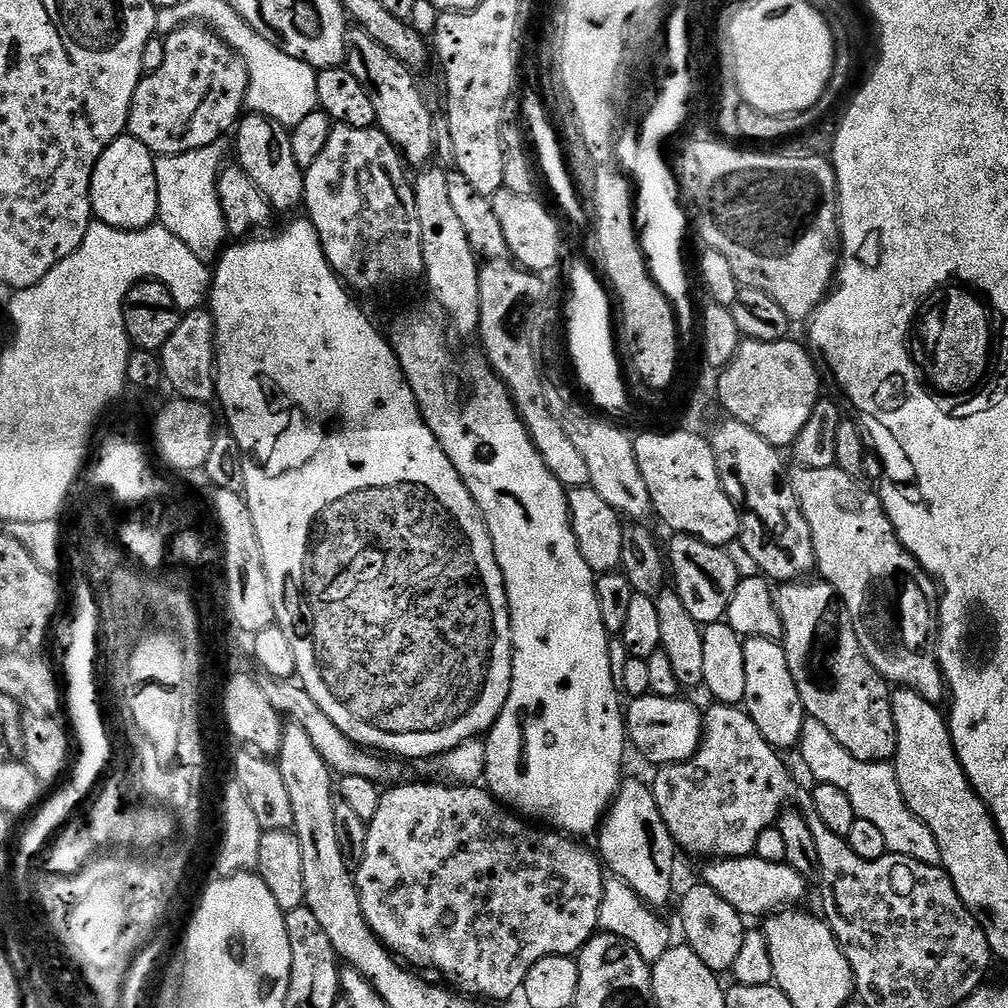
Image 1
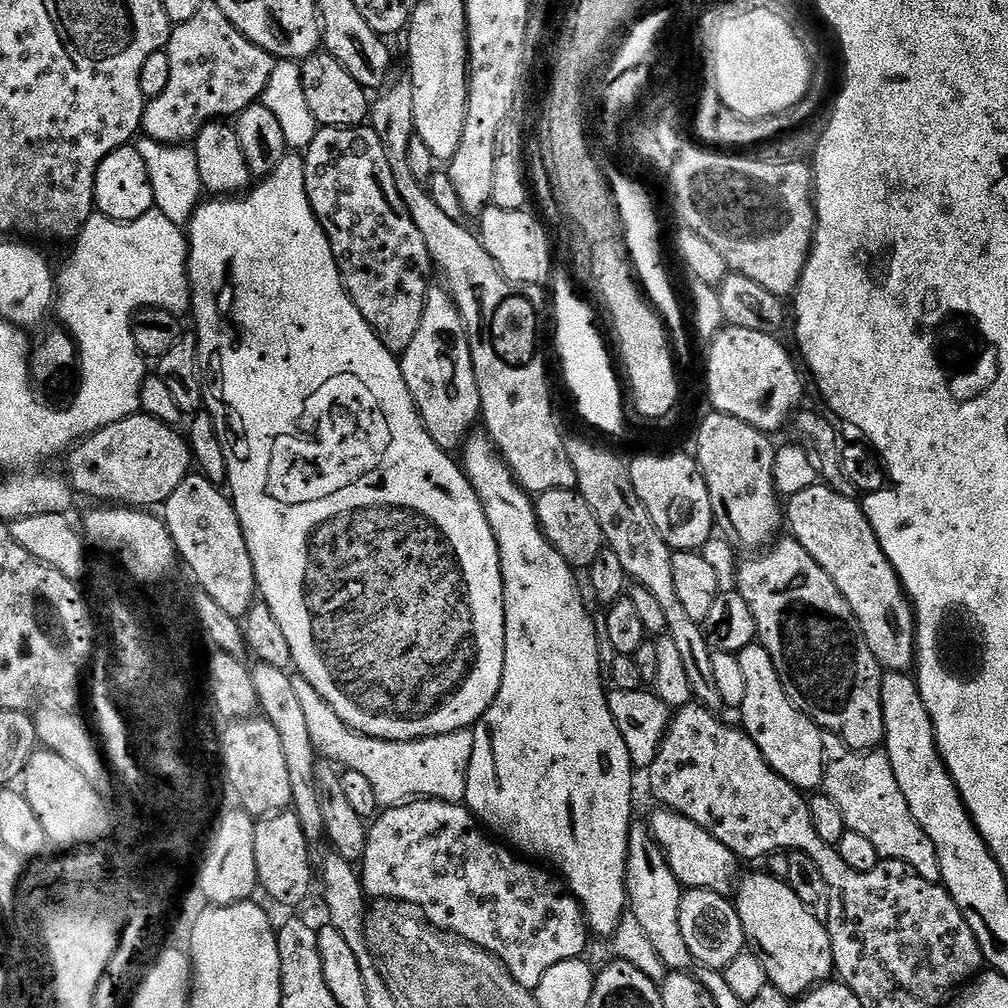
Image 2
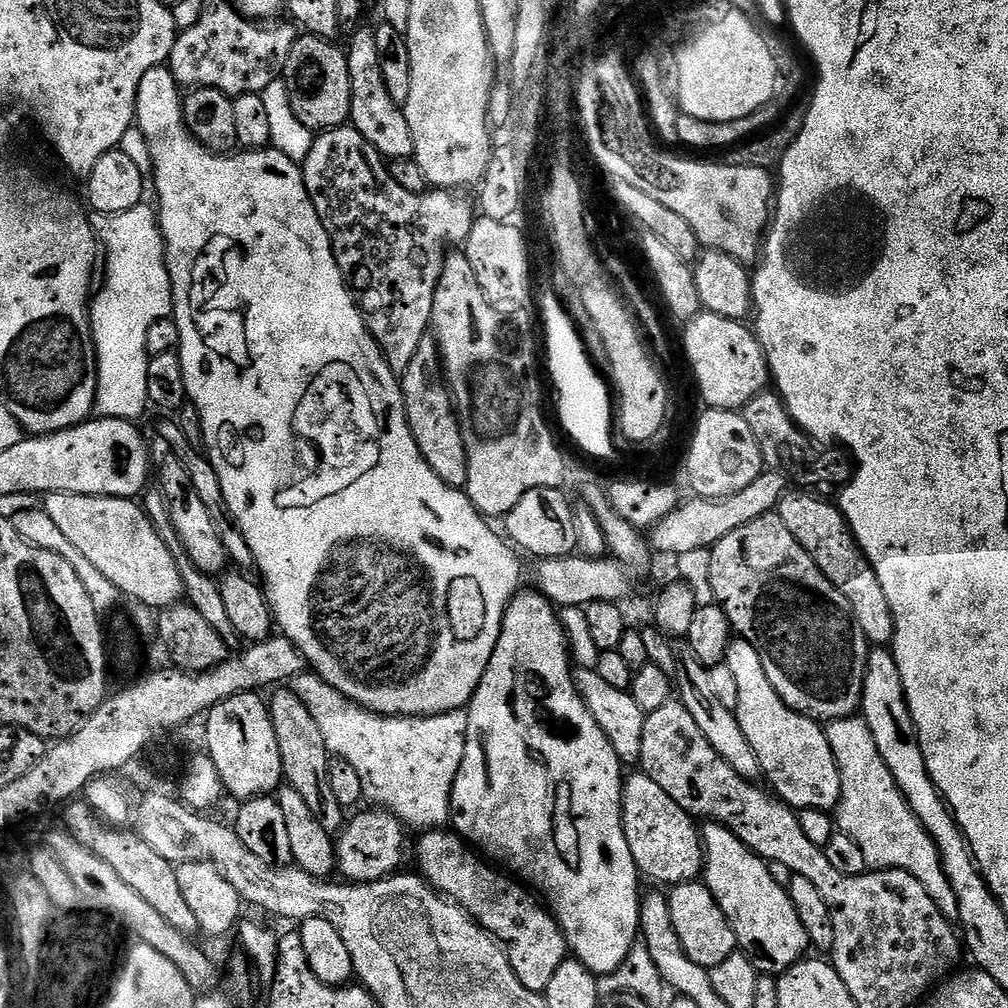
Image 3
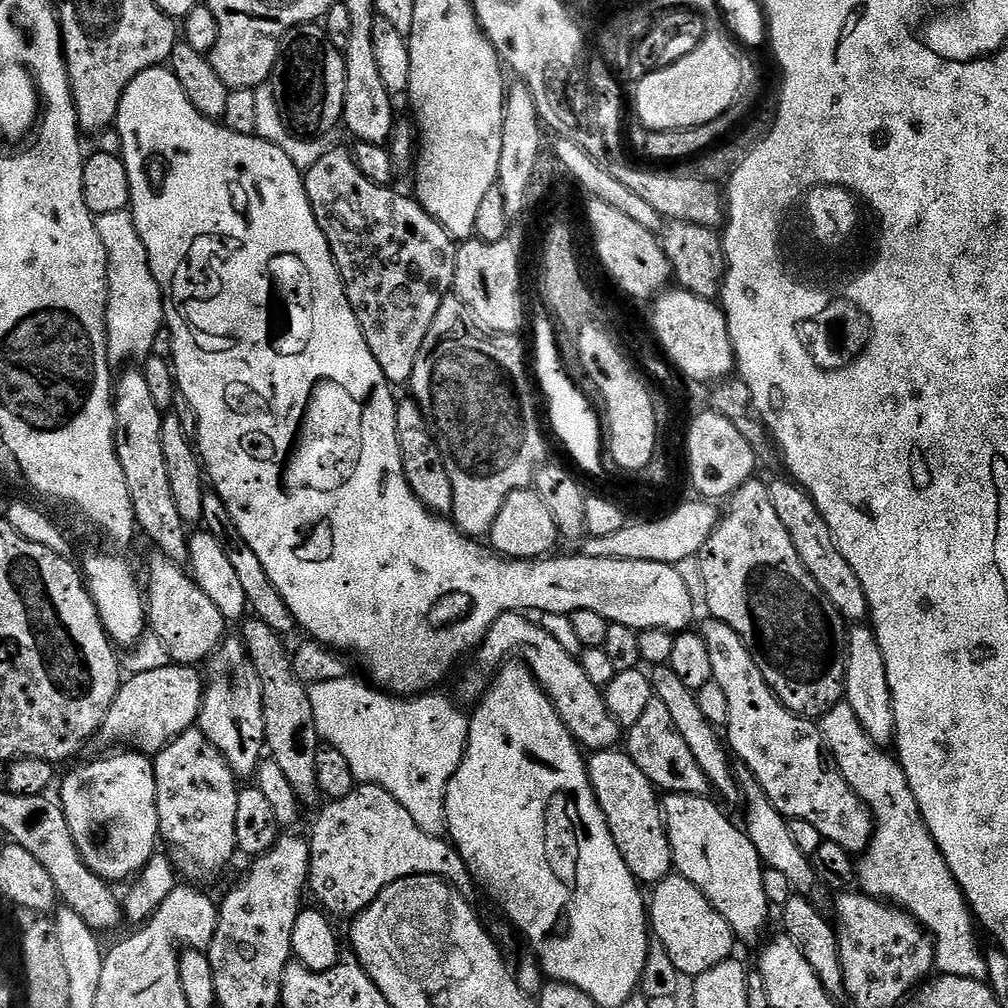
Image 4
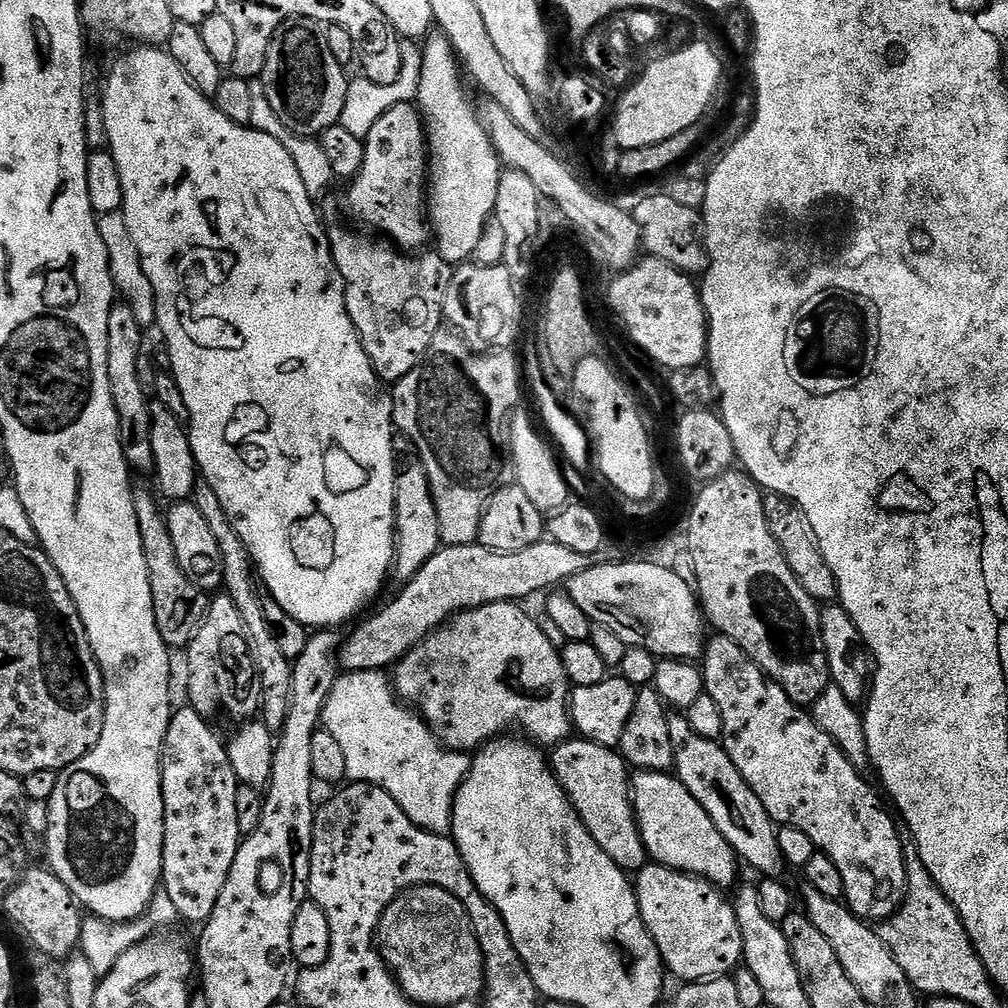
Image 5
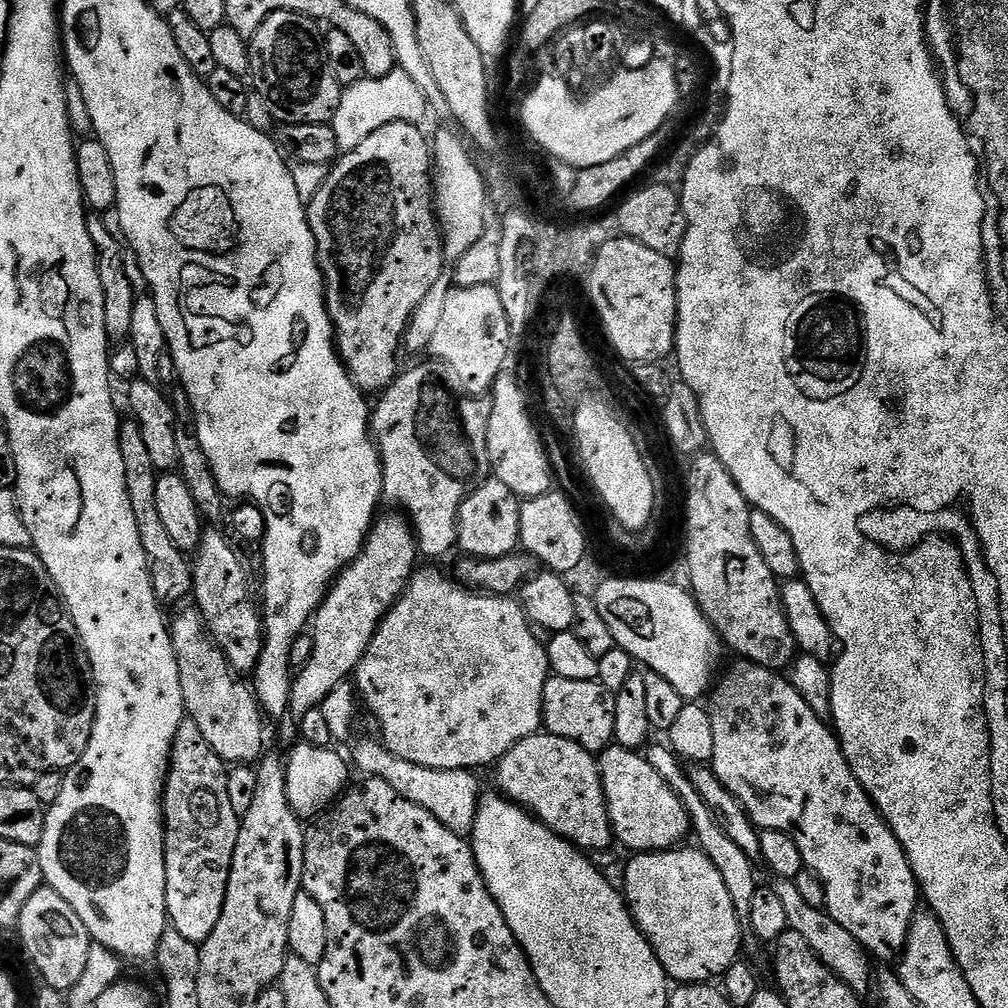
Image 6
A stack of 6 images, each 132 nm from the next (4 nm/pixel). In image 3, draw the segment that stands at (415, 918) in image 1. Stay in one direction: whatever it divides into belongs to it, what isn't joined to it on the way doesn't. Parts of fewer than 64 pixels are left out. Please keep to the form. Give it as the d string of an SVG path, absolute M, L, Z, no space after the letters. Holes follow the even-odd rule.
M428 830L421 836L424 837L416 844L419 875L499 941L508 953L514 974L518 974L518 982L522 982L526 990L543 994L550 986L550 978L554 978L554 970L558 970L570 956L551 912L519 879L497 870L487 859L477 855L455 831Z

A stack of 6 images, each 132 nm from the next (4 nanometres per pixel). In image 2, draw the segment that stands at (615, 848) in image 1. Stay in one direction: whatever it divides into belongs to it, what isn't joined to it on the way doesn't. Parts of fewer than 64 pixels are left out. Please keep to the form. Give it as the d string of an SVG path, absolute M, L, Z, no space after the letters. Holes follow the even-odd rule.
M633 823L628 835L628 902L630 914L638 918L642 931L650 938L658 958L662 958L665 969L674 972L692 972L697 967L694 957L682 938L678 922L682 889L674 870L666 862L656 839L652 837L651 827L647 823Z

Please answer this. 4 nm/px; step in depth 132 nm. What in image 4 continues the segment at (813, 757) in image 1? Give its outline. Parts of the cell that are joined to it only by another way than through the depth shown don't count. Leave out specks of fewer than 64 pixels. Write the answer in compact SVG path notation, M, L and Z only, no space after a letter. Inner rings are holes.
M846 702L835 704L826 715L819 717L818 727L824 746L832 753L832 761L838 766L842 778L850 786L850 790L856 797L868 807L872 813L872 840L868 849L863 852L858 860L858 888L865 896L874 896L878 900L891 902L899 906L907 915L916 920L931 936L936 947L937 973L945 976L957 976L958 978L970 978L971 980L987 981L988 961L985 953L980 953L980 944L976 941L977 925L974 923L972 909L968 906L968 899L964 897L964 891L958 886L956 879L950 874L950 868L946 866L944 855L938 850L922 814L918 810L918 802L914 802L914 792L910 790L910 784L906 782L906 776L891 751L880 748L862 730L862 722L858 722L858 714Z

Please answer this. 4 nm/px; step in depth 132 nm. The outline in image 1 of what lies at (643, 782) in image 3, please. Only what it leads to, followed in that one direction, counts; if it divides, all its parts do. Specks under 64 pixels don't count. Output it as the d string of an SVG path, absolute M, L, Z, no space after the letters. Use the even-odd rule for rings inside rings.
M755 854L737 860L715 860L707 864L702 876L703 883L708 884L714 894L726 898L726 902L730 902L730 906L734 906L734 910L738 910L745 918L764 918L781 911L785 906L799 905L796 903L803 898L804 891L810 888L809 881L787 862L766 862Z

